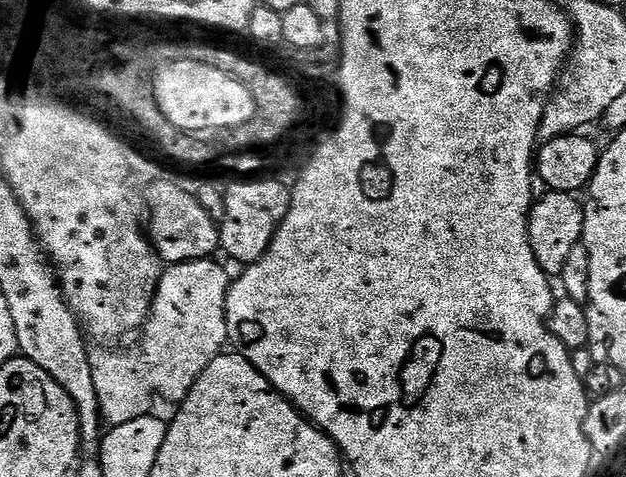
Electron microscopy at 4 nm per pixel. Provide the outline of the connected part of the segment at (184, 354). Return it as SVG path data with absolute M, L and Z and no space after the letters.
M206 258L175 262L167 266L158 281L153 307L150 309L149 319L141 330L140 341L134 347L126 349L104 345L90 349L92 379L95 380L102 420L107 426L120 426L138 417L149 415L156 409L154 408L156 403L181 404L204 369L225 350L229 342L227 293L230 291L232 277L229 277L227 271L217 261L215 258Z

